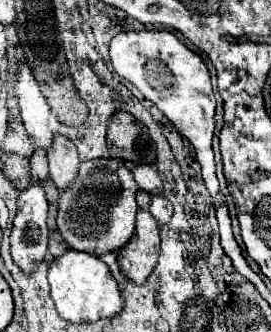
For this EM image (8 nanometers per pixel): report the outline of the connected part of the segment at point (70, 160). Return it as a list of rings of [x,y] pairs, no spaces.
[[[55,135],[53,147],[47,151],[47,157],[49,157],[49,177],[53,179],[57,189],[65,191],[65,187],[73,183],[79,171],[77,147],[67,137]]]

